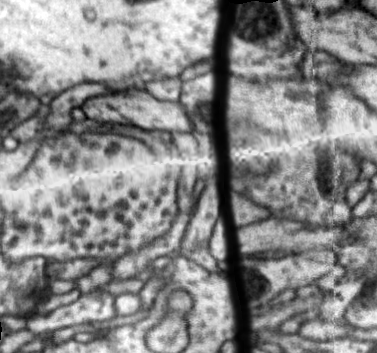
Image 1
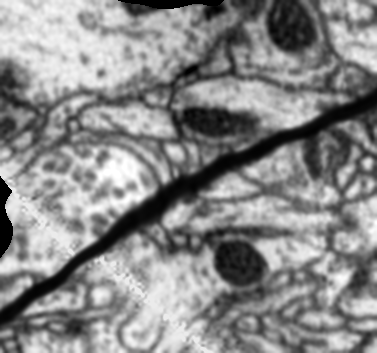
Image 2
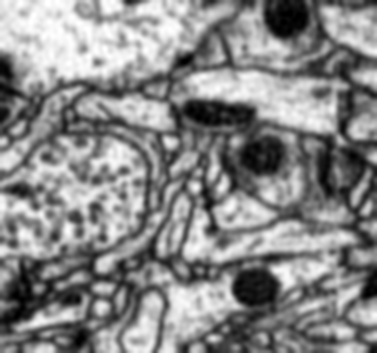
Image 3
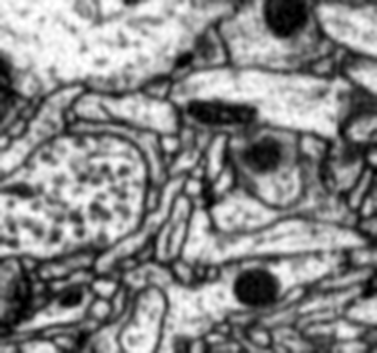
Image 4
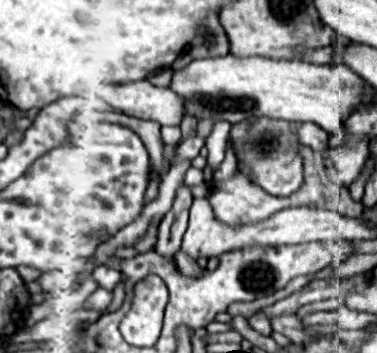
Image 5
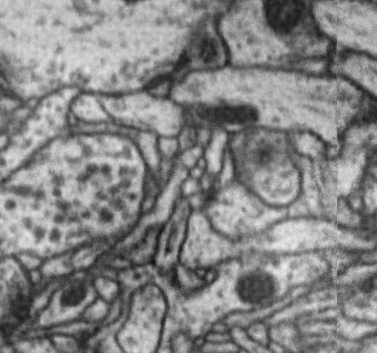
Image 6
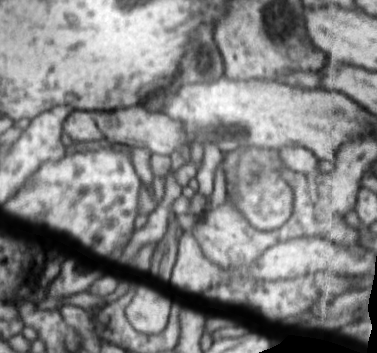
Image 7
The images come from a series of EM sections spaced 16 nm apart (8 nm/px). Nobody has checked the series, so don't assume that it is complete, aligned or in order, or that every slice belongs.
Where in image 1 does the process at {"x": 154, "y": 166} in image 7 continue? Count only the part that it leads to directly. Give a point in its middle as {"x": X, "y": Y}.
{"x": 188, "y": 144}

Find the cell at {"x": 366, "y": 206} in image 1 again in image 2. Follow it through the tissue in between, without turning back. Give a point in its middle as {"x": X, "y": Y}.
{"x": 363, "y": 184}

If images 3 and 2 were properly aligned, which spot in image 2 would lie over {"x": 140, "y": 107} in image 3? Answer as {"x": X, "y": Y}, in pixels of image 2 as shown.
{"x": 143, "y": 116}

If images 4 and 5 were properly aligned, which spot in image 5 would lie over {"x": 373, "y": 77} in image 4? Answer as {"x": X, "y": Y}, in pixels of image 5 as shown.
{"x": 375, "y": 67}

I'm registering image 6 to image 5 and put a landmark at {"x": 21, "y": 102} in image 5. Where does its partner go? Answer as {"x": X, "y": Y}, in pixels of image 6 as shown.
{"x": 23, "y": 92}

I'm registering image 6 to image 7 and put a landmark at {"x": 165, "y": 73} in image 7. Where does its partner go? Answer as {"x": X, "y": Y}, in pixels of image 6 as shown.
{"x": 169, "y": 61}

